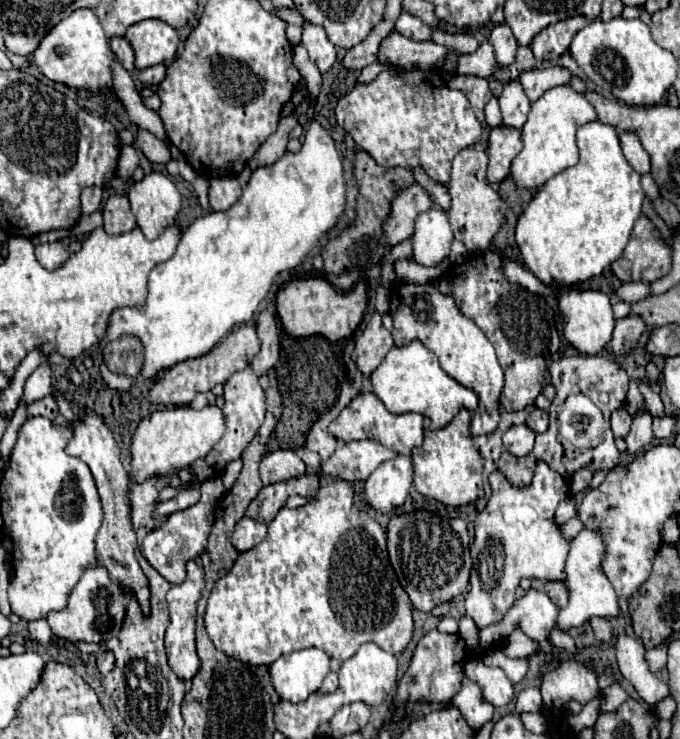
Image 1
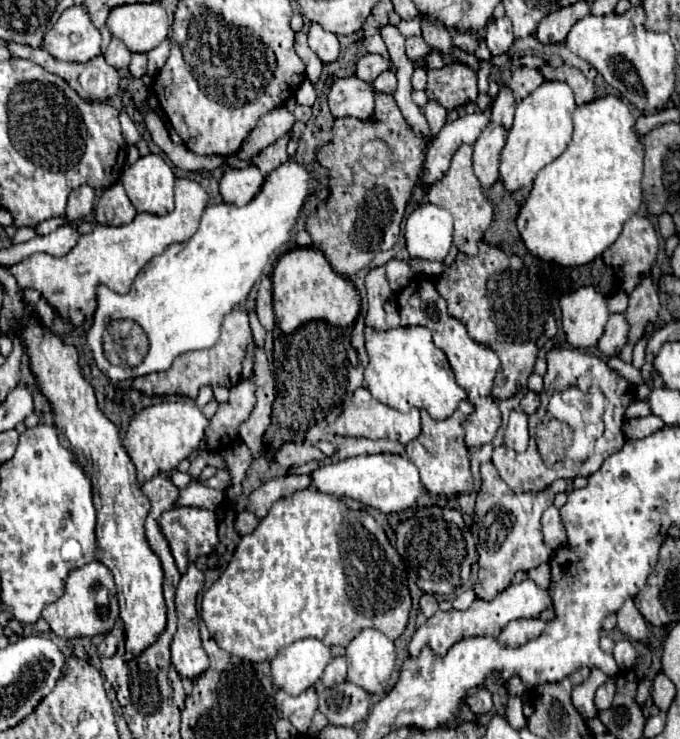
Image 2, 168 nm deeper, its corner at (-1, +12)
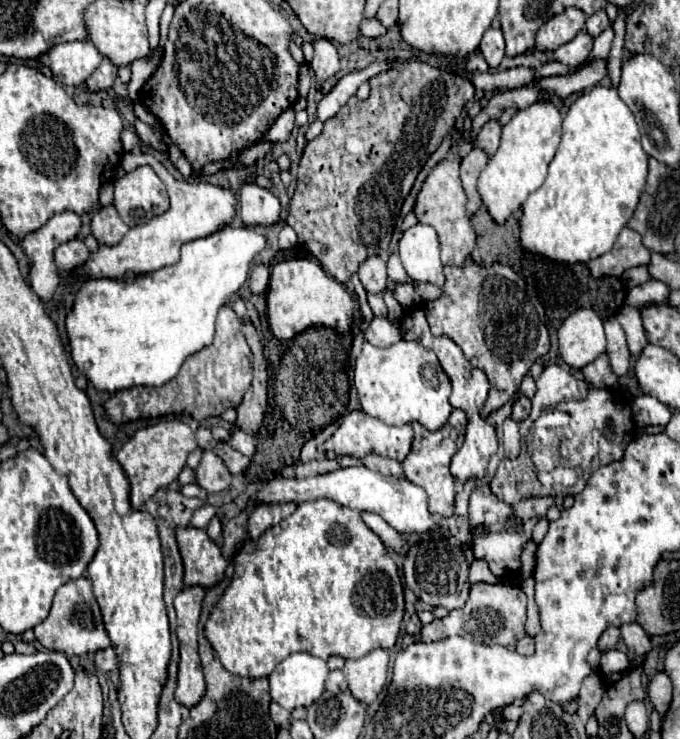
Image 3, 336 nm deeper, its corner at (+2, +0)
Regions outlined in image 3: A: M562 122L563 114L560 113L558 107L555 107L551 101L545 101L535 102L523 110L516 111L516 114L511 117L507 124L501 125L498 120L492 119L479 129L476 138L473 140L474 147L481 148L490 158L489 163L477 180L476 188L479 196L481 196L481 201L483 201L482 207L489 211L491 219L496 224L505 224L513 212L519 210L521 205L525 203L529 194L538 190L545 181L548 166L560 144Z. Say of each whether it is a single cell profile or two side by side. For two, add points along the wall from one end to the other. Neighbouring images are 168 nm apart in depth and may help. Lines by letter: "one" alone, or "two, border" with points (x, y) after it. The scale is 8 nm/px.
A: two, border (502, 125), (498, 146), (489, 156)

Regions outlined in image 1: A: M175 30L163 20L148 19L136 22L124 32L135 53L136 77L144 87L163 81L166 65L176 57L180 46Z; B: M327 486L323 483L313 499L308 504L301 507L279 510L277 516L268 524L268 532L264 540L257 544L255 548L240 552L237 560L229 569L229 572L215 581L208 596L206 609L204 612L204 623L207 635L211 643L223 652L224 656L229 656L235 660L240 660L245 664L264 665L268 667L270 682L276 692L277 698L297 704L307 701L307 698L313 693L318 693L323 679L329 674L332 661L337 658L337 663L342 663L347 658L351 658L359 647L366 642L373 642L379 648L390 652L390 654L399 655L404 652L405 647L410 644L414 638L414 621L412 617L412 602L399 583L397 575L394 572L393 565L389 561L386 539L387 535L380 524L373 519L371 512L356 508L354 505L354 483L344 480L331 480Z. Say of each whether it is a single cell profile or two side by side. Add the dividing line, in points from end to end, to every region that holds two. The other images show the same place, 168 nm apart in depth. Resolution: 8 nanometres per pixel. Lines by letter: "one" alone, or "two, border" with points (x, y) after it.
A: two, border (165, 65), (157, 63), (137, 71)
B: two, border (331, 661), (319, 647), (304, 647), (280, 655), (267, 666)

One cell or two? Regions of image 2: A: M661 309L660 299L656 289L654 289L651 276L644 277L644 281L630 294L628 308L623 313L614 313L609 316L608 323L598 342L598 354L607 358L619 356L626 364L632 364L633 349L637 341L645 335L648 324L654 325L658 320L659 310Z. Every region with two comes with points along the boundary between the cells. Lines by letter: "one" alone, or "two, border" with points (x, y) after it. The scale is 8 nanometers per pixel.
A: two, border (623, 312), (629, 325), (629, 331), (627, 333), (627, 341), (618, 355)

